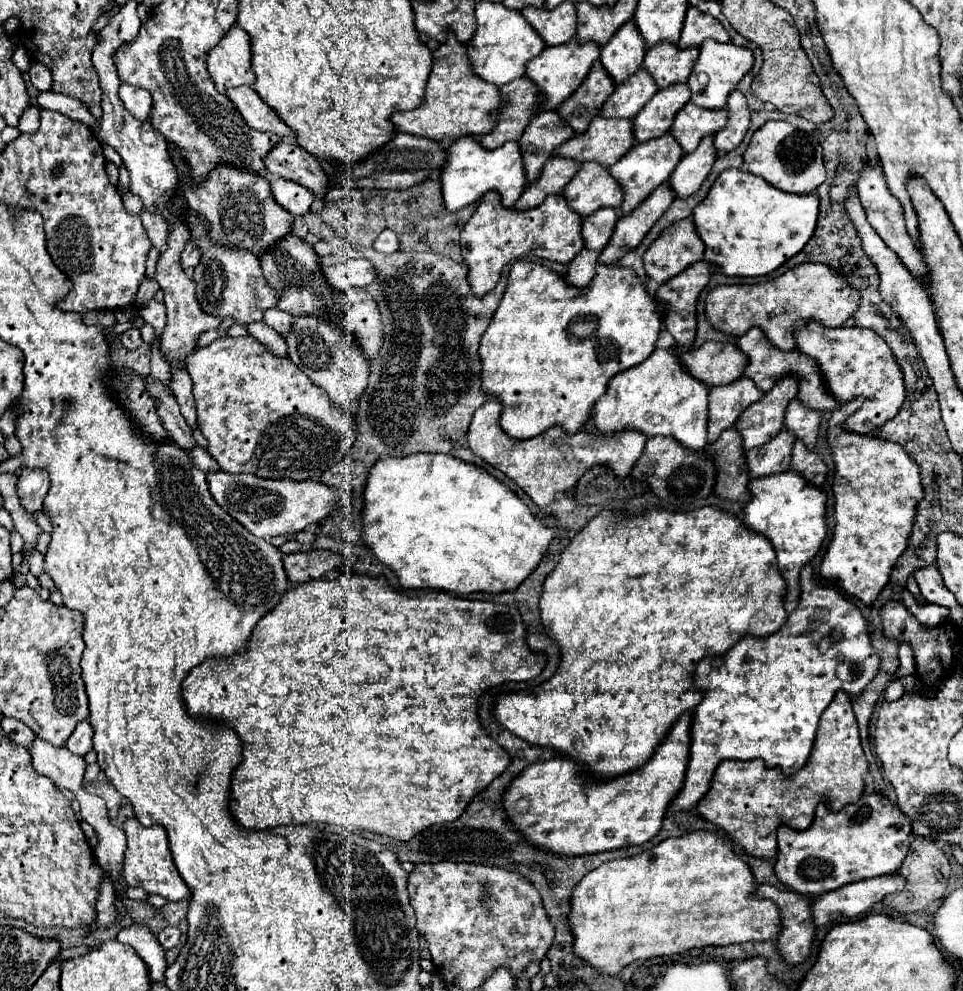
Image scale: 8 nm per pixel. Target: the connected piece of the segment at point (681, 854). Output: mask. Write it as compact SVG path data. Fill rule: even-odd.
M699 830L679 838L667 838L649 852L641 852L631 858L611 860L589 872L573 890L569 926L575 936L575 954L595 966L595 970L605 974L617 974L635 960L673 956L703 946L727 946L749 940L775 940L777 934L777 944L783 958L789 964L799 964L811 956L811 946L815 940L811 902L811 896L793 890L785 892L775 886L757 888L751 868L733 852L733 848L715 832Z

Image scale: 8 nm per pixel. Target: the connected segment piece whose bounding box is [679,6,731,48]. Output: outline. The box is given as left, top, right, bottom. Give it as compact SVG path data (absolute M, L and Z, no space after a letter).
M691 6L687 10L687 16L685 16L679 48L699 46L707 38L721 40L721 42L729 42L731 40L729 34L727 34L727 30L723 28L723 24L717 18L713 18L711 14L705 14L699 8Z

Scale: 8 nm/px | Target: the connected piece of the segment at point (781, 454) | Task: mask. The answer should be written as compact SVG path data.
M781 430L781 434L771 438L767 444L759 448L751 448L747 452L747 464L751 470L751 478L761 478L761 476L789 470L791 450L793 450L795 440L797 438L791 432Z

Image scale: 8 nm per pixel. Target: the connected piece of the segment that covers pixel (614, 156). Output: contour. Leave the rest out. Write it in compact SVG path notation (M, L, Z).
M595 116L587 132L575 134L571 140L563 142L555 150L555 156L571 158L577 162L593 160L603 166L611 166L621 156L625 156L633 144L633 120Z

